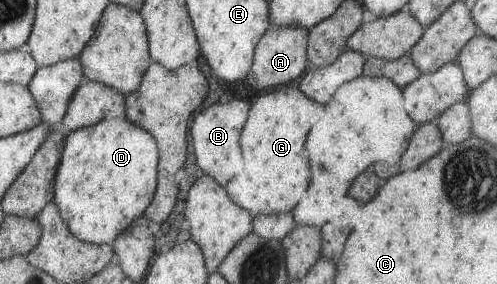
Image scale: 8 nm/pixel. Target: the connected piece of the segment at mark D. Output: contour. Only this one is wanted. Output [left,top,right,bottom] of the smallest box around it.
[55,80,159,244]

